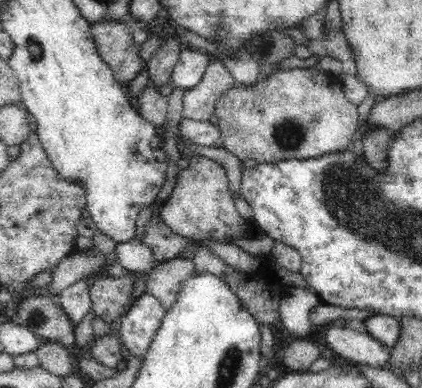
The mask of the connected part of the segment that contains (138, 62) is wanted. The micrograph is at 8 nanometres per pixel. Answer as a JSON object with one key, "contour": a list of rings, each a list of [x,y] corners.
{"contour":[[[107,21],[91,27],[98,54],[111,68],[118,85],[126,90],[141,71],[148,69],[148,61],[141,58],[141,46],[134,42],[130,25]]]}

